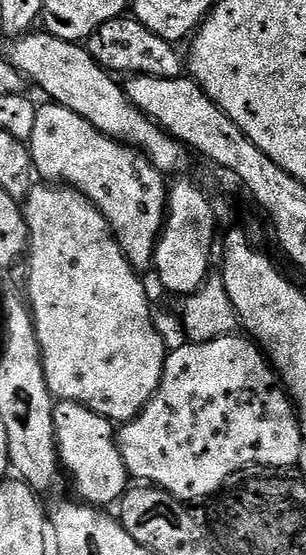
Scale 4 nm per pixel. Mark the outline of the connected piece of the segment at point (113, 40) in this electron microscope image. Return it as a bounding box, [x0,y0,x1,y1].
[86,16,182,77]

